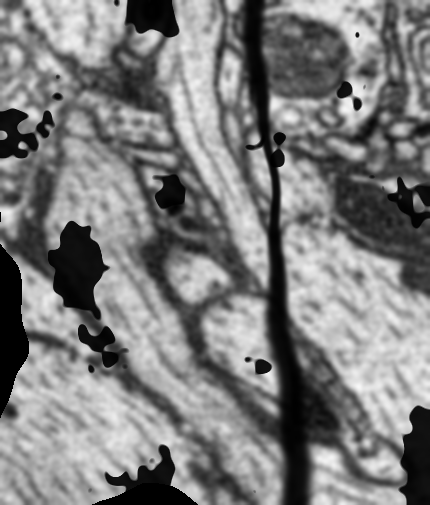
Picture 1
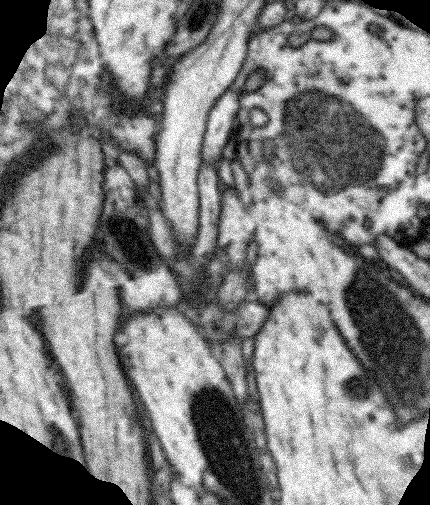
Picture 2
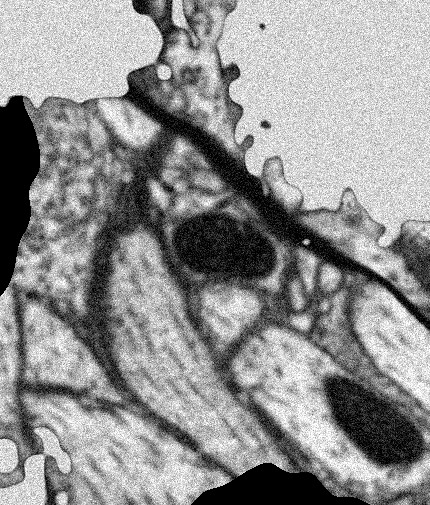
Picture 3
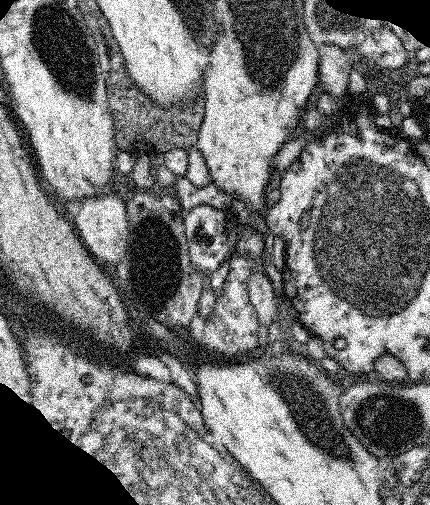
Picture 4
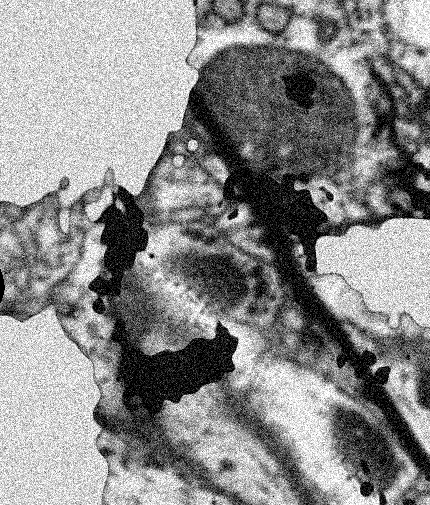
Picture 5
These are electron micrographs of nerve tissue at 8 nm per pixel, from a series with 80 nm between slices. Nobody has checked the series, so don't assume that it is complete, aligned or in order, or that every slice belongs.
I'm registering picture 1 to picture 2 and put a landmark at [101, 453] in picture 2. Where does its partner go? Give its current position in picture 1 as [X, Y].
[250, 460]

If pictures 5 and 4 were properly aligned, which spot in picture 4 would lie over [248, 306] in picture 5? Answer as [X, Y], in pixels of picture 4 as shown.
[139, 206]

